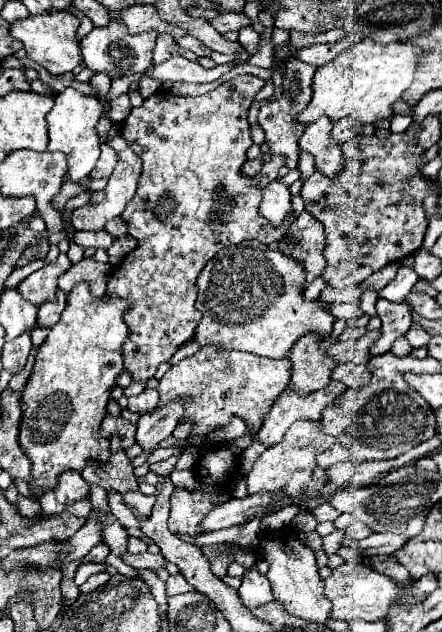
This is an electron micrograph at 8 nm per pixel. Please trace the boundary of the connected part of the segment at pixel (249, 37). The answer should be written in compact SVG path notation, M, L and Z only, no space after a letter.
M253 27L241 29L239 33L239 43L245 45L245 49L251 49L251 55L257 51L257 43L259 43L259 33L253 31Z

